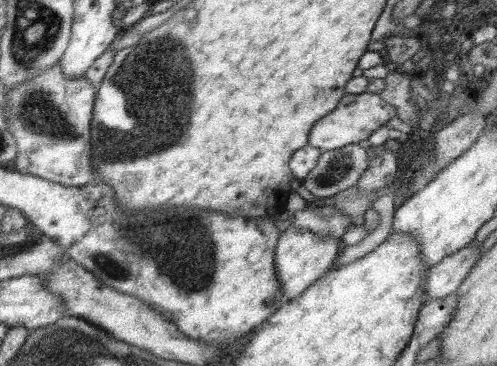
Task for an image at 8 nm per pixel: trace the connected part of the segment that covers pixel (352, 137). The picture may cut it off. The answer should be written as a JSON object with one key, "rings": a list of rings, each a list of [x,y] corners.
{"rings":[[[345,93],[333,110],[322,116],[309,130],[308,144],[320,152],[331,151],[349,144],[358,144],[367,140],[367,137],[383,126],[393,116],[397,116],[395,108],[381,100],[378,95],[361,93],[358,95]]]}

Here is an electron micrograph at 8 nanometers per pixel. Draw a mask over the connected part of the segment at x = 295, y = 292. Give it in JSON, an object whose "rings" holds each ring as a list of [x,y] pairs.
{"rings":[[[289,225],[280,235],[275,247],[273,266],[283,300],[299,297],[311,284],[314,284],[329,268],[333,267],[343,248],[340,239],[321,238],[313,232]]]}

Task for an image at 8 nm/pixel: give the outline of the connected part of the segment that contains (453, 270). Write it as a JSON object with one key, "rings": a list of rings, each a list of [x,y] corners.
{"rings":[[[480,243],[467,244],[459,248],[457,252],[445,256],[437,264],[430,266],[426,270],[425,287],[423,287],[423,296],[426,300],[435,300],[435,298],[445,298],[447,294],[455,292],[457,287],[463,281],[463,278],[469,273],[469,269],[476,265],[481,257]]]}

